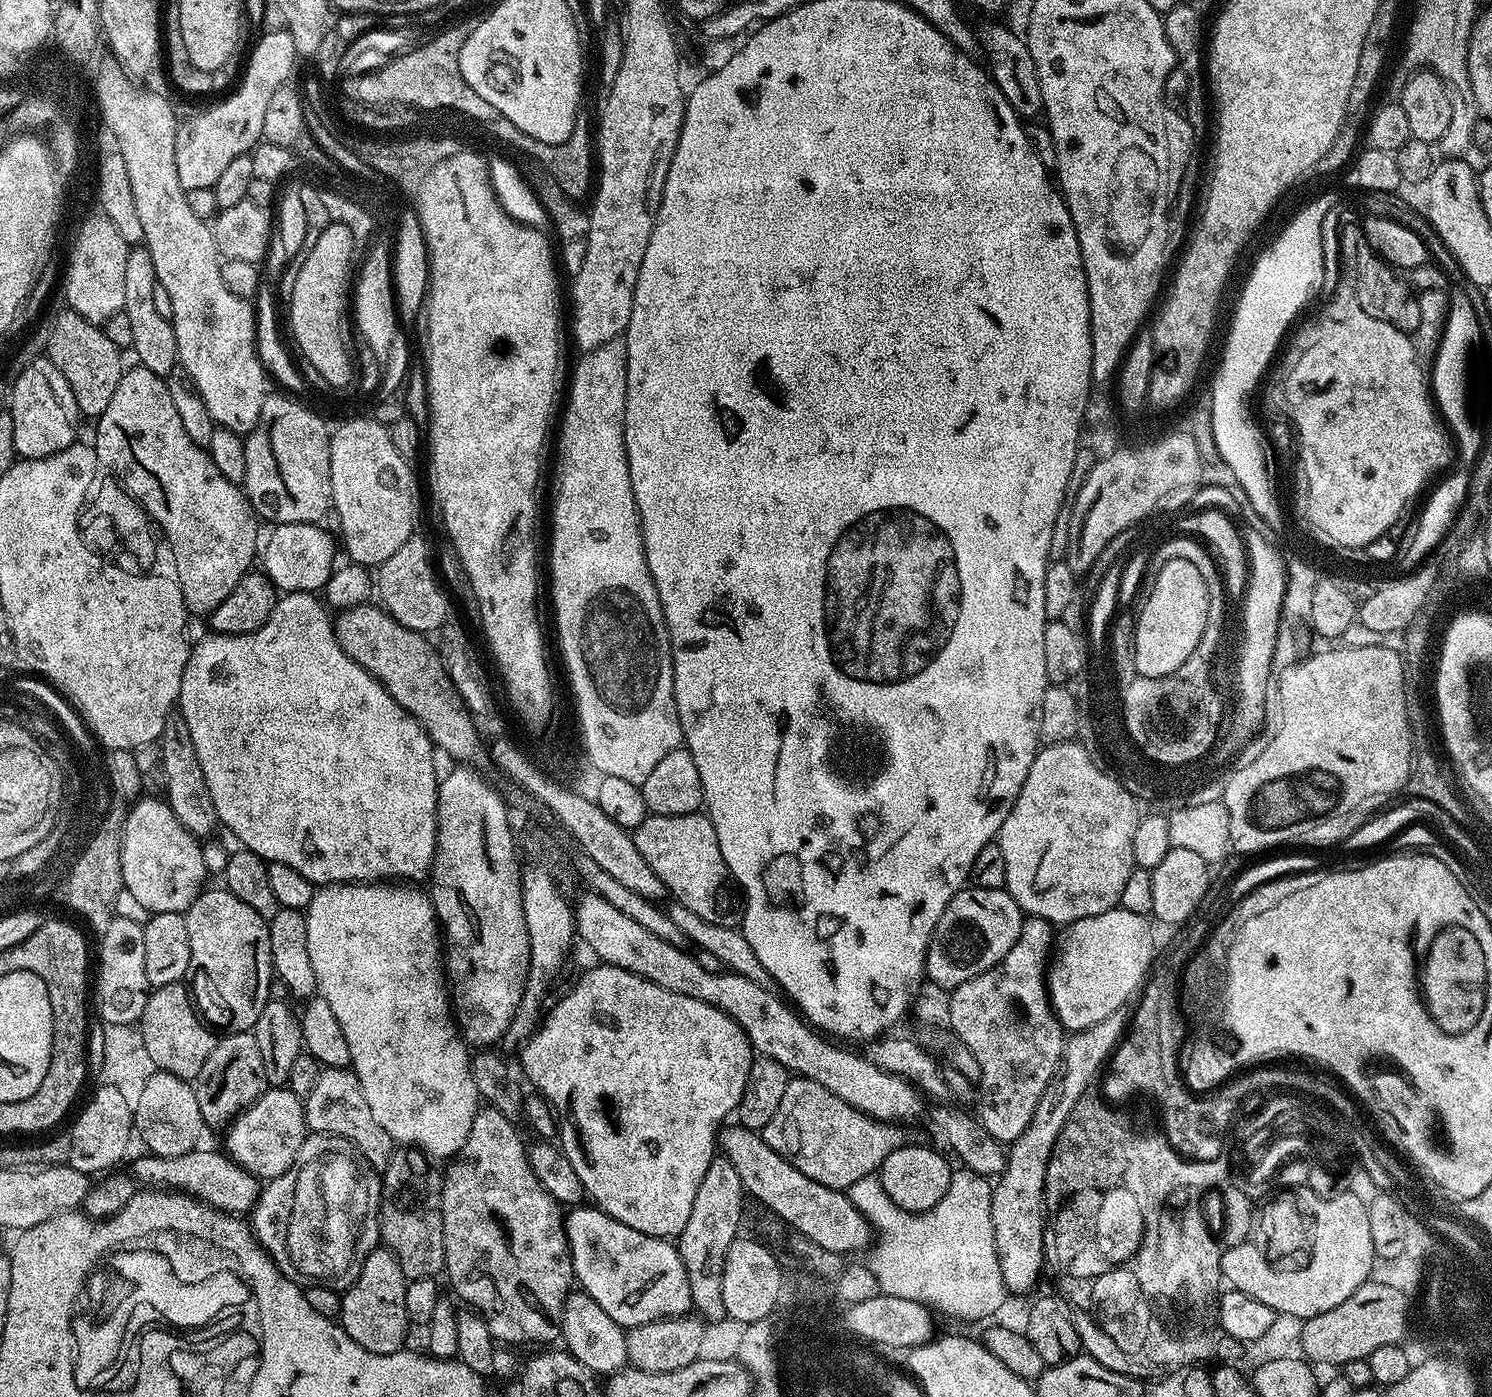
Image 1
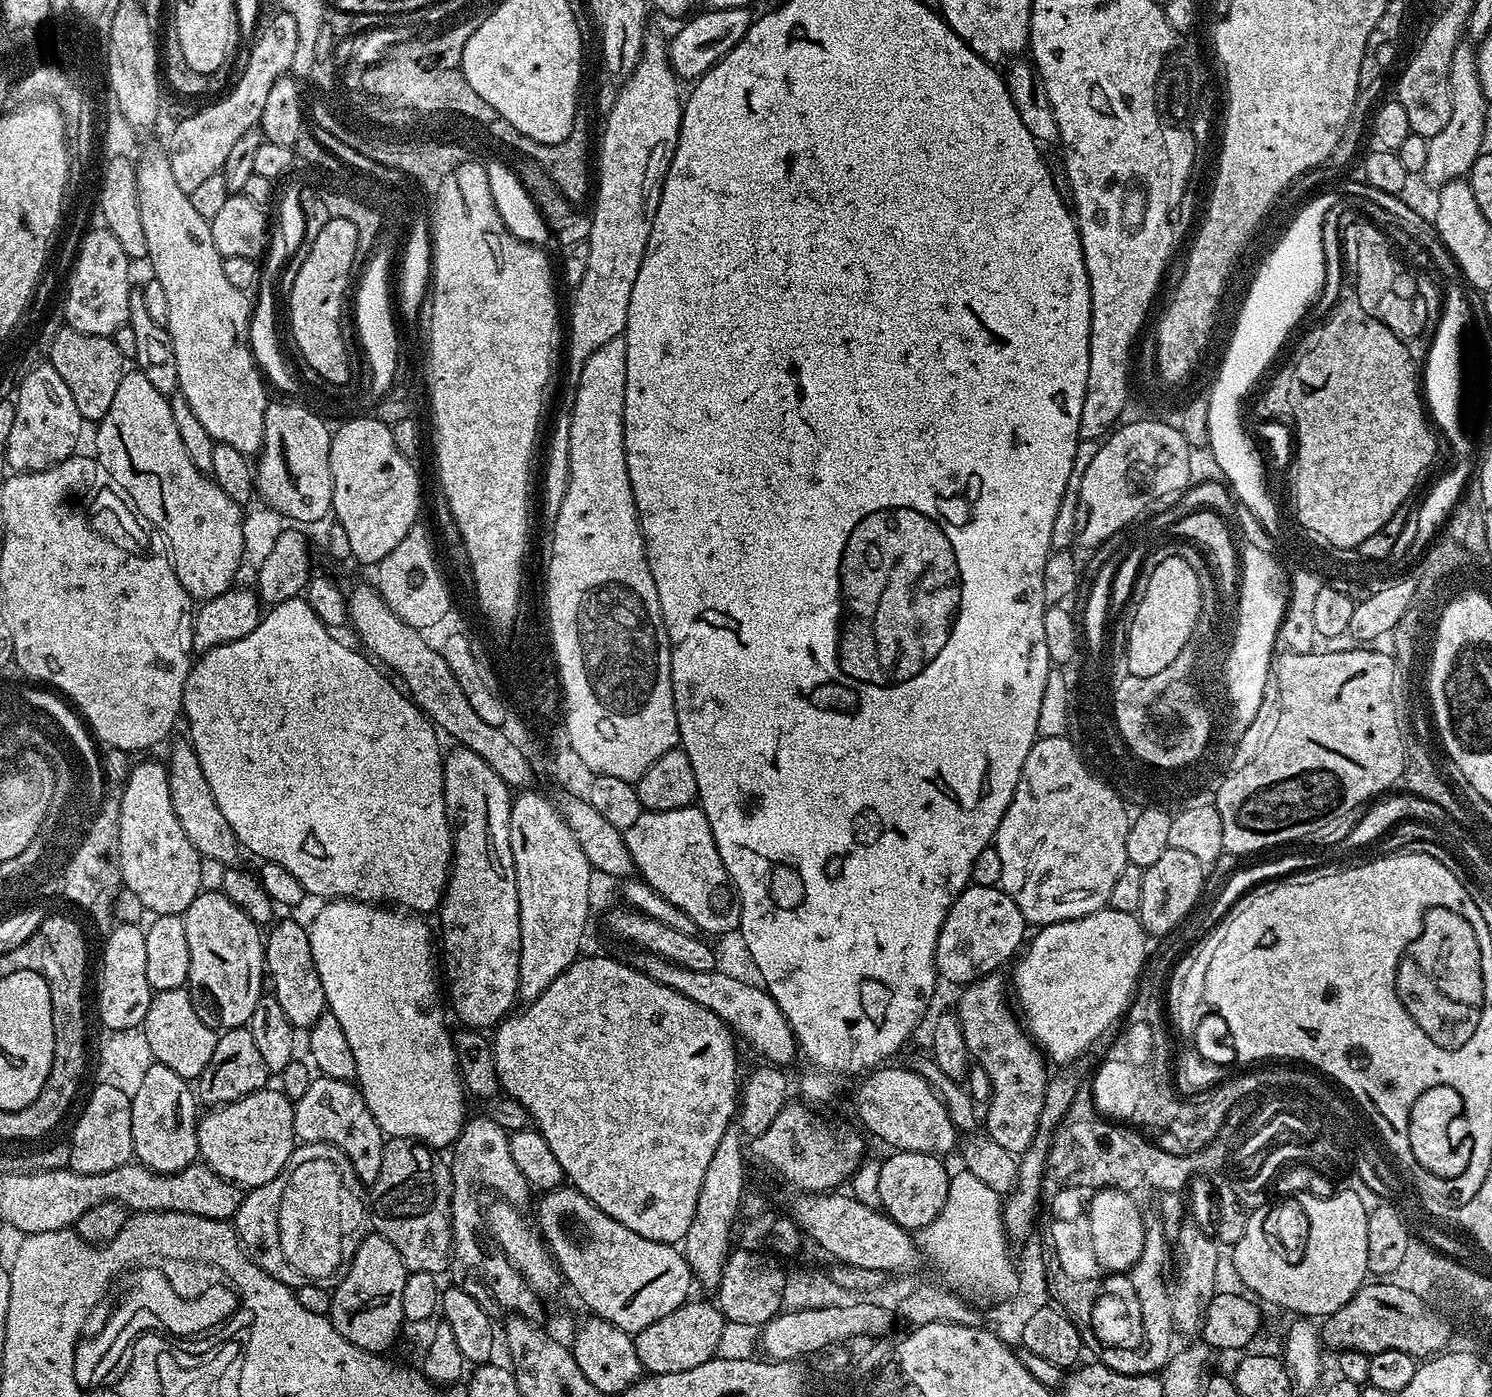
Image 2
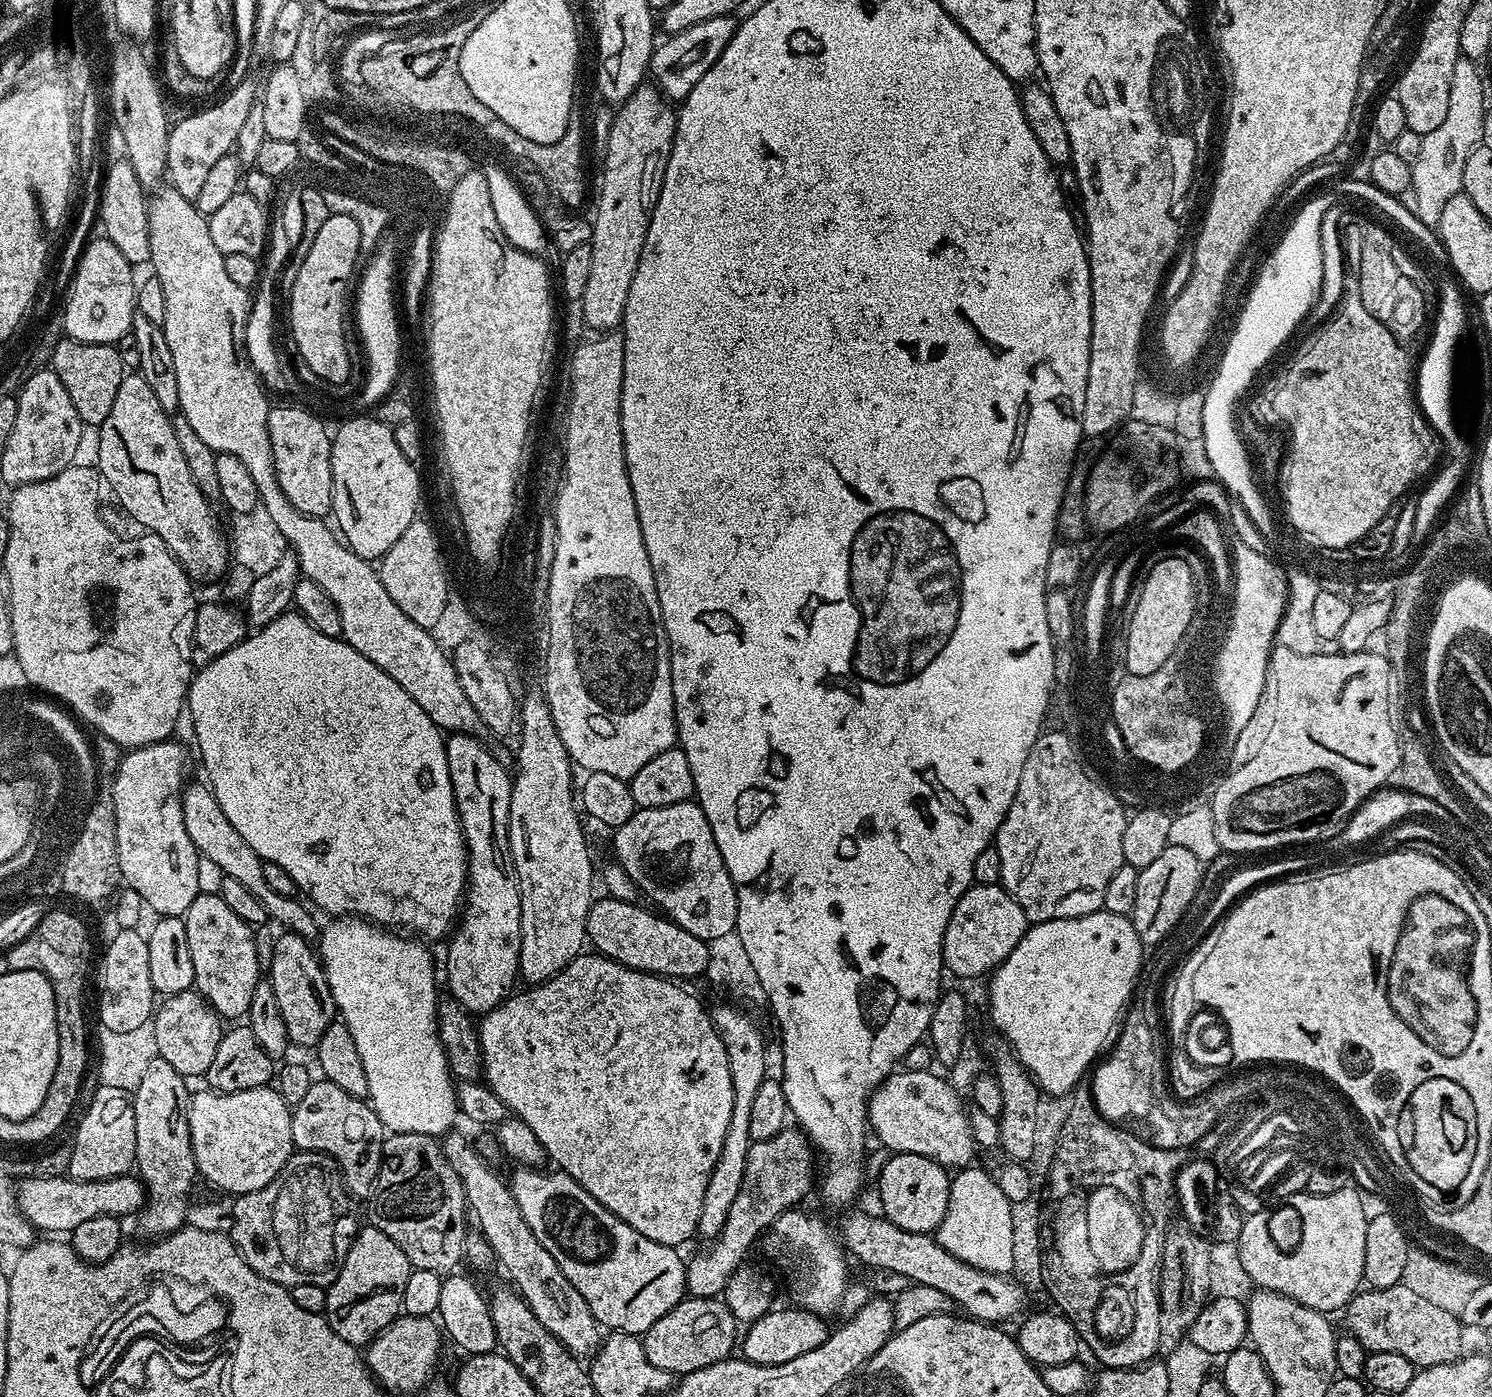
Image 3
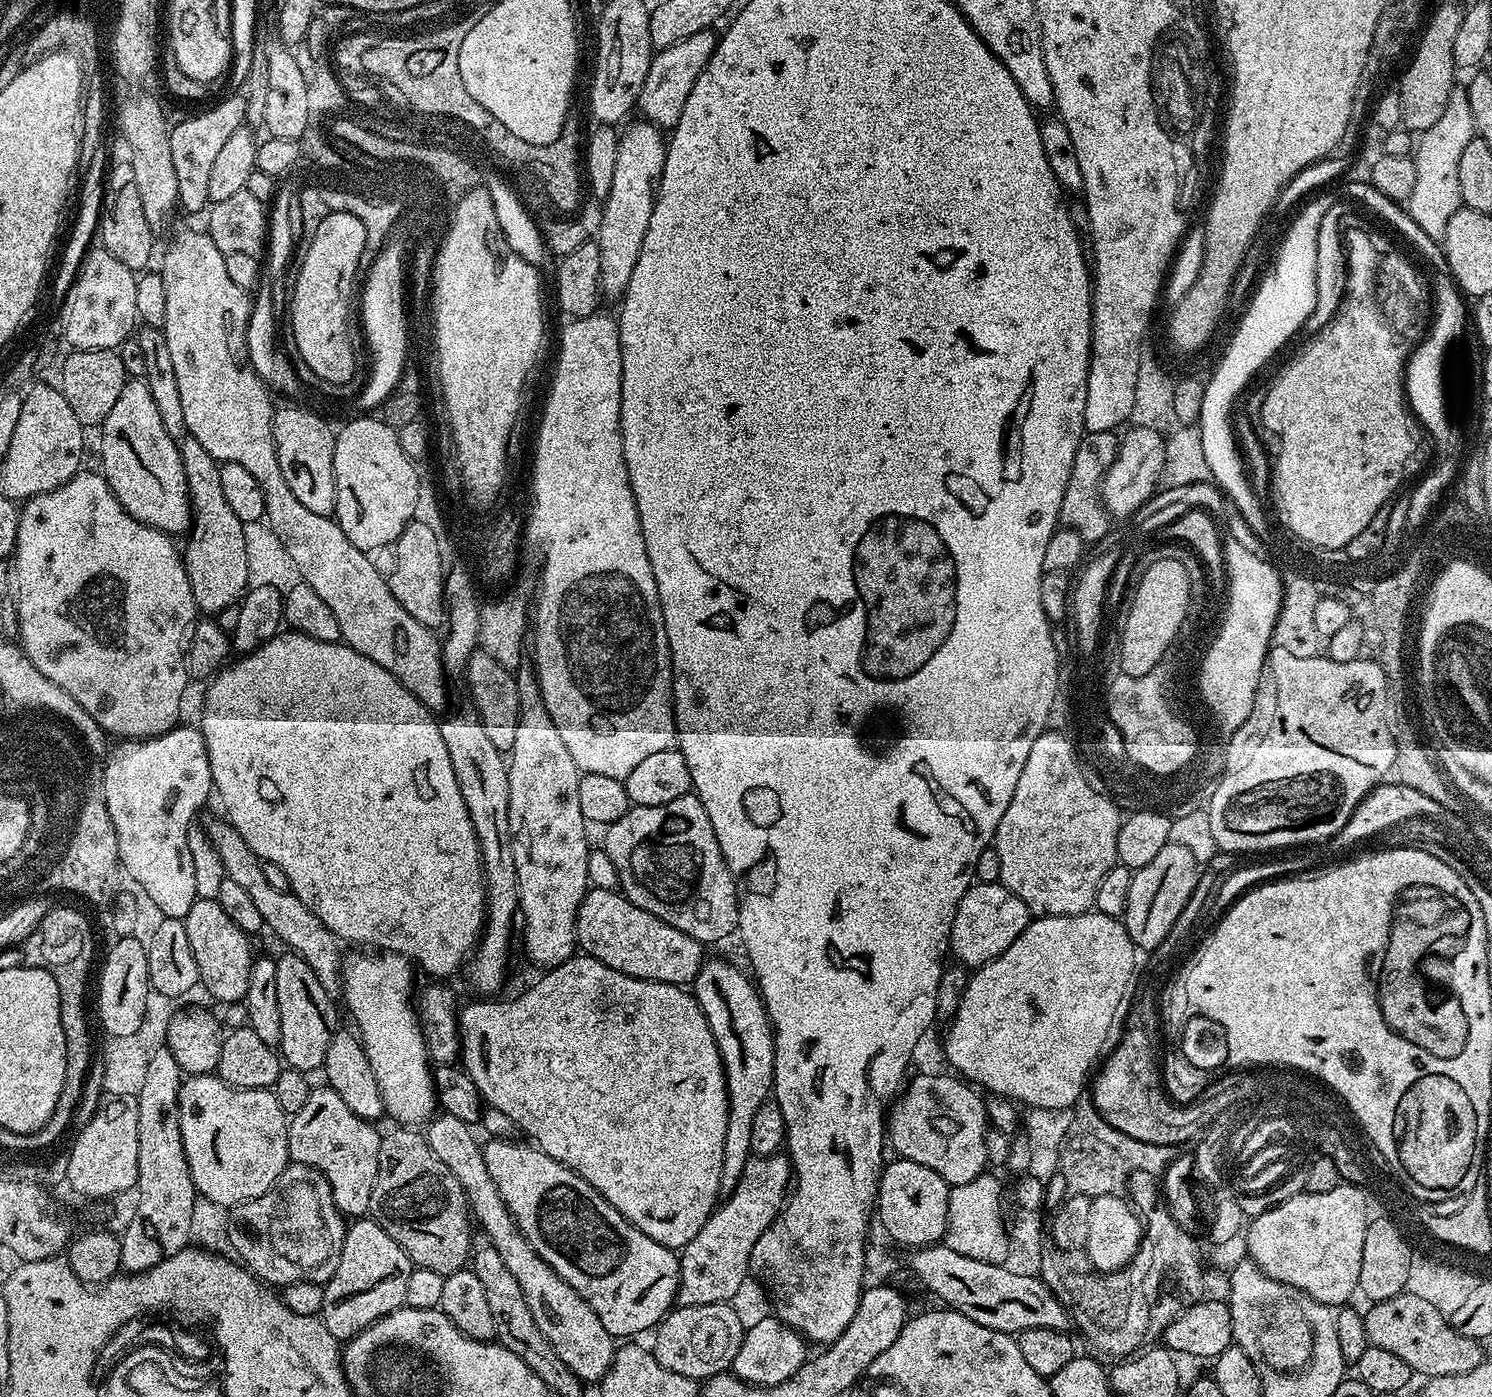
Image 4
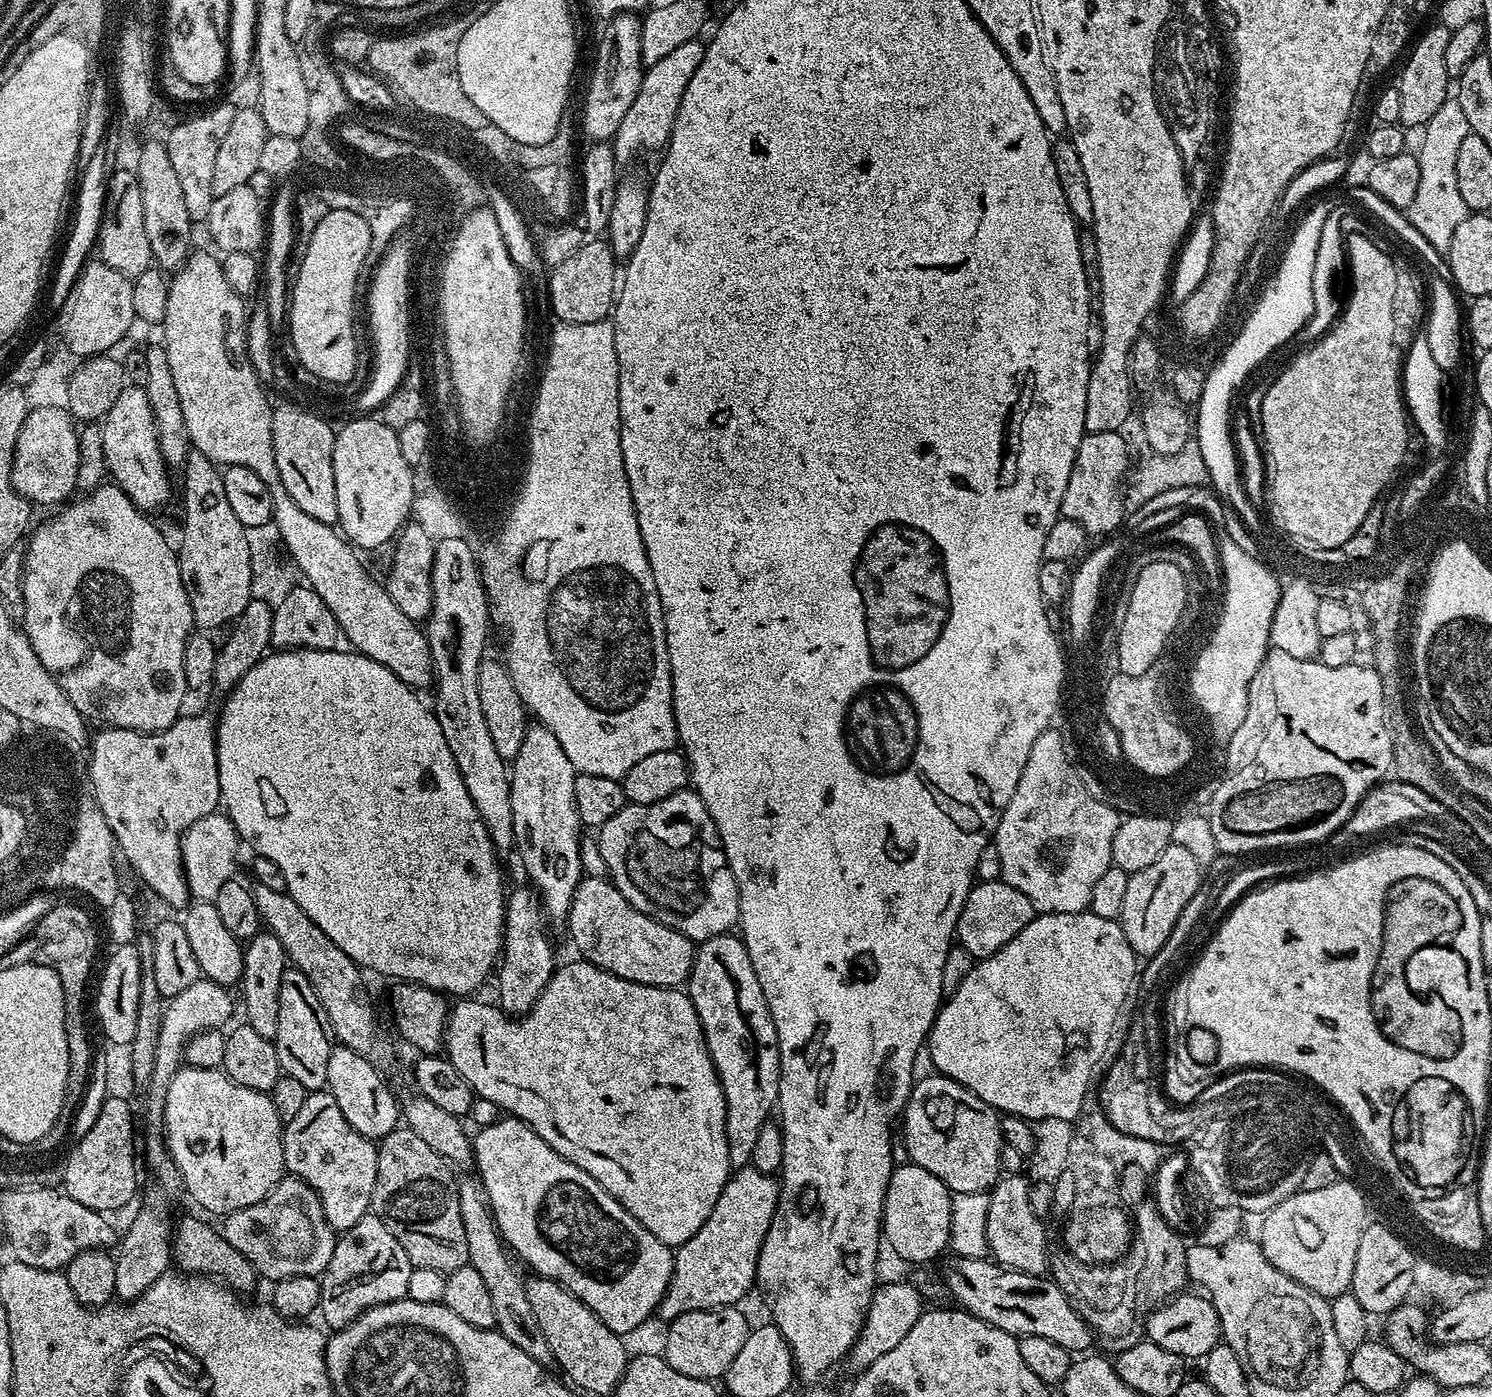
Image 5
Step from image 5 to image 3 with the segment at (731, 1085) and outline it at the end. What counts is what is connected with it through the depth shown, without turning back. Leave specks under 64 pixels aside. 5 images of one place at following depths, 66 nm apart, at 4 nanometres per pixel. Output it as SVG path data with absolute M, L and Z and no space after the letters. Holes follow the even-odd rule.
M732 1004L711 1005L710 1015L722 1038L722 1046L726 1046L726 1058L730 1062L730 1082L734 1082L734 1110L730 1114L730 1126L726 1126L726 1142L722 1142L722 1154L718 1154L718 1162L714 1162L710 1182L706 1182L702 1214L696 1227L697 1233L701 1237L704 1235L708 1242L715 1240L722 1226L726 1226L726 1214L730 1214L730 1206L734 1206L734 1198L738 1198L742 1174L746 1174L746 1154L753 1141L750 1138L750 1106L754 1103L758 1086L762 1086L769 1075L768 1052L764 1049L764 1036L760 1033L759 1026L742 1009L735 1008Z

